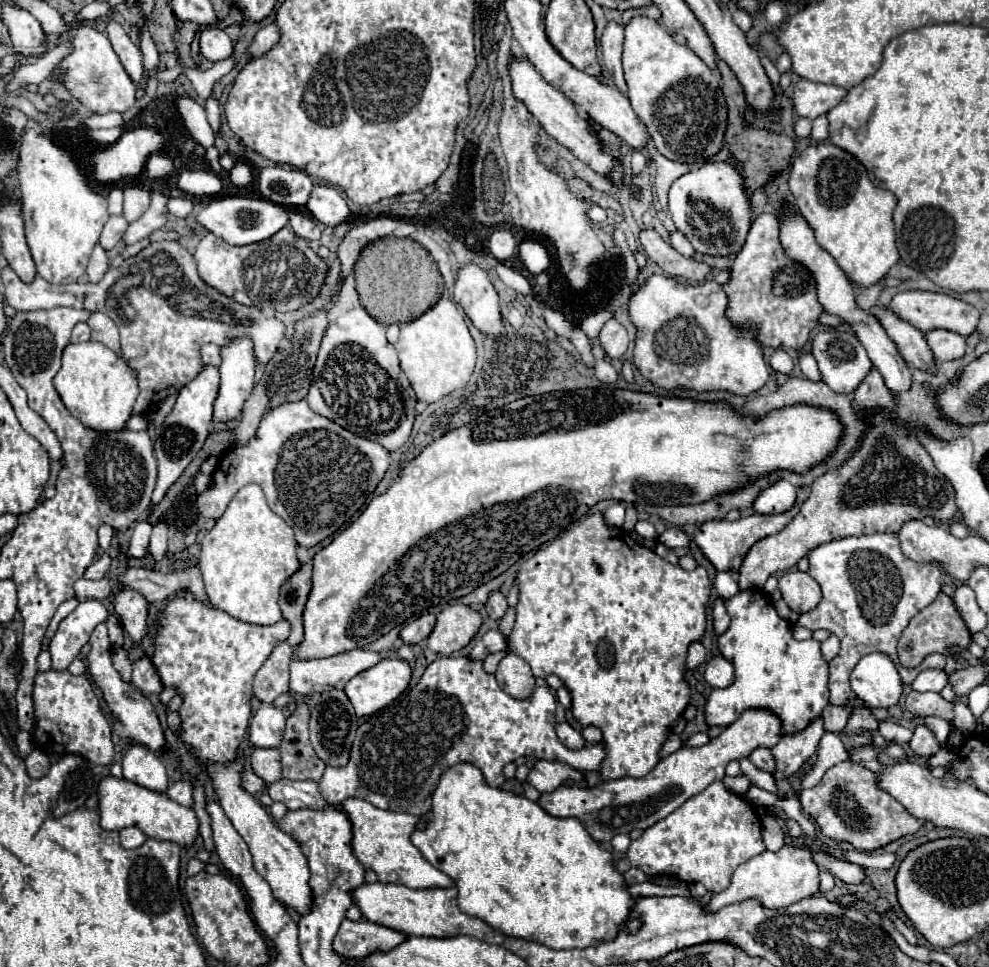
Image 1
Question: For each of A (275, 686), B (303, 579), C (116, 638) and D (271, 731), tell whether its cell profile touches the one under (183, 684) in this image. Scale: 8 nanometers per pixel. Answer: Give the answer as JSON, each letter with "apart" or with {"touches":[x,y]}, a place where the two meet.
{"A":{"touches":[263,663]},"B":{"touches":[290,627]},"C":"apart","D":{"touches":[248,725]}}

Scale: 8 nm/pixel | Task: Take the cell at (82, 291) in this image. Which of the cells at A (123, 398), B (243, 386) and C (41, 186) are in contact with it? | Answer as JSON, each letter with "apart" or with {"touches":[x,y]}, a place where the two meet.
{"A":{"touches":[135,379]},"B":{"touches":[252,347]},"C":{"touches":[58,283]}}

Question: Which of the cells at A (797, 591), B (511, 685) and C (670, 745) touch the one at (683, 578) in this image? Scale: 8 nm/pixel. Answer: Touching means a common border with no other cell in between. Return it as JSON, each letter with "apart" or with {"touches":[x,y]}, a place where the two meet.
{"A":"apart","B":{"touches":[525,661]},"C":{"touches":[662,745]}}

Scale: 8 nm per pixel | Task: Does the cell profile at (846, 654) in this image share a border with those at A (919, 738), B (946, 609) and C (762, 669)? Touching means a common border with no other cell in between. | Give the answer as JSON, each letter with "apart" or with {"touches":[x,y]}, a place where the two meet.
{"A":"apart","B":{"touches":[909,622]},"C":{"touches":[828,674]}}

